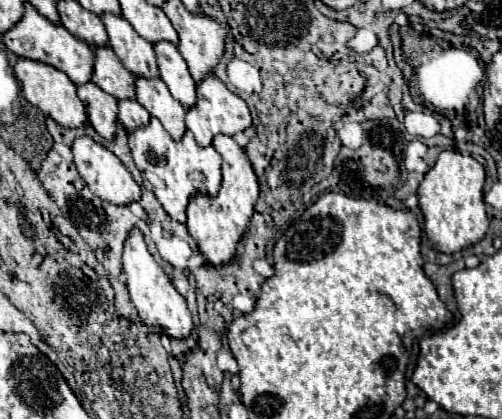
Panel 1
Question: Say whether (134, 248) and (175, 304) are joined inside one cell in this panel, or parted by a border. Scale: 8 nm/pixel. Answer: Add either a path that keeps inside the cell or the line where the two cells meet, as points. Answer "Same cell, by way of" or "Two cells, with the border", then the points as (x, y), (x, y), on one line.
Same cell, by way of (144, 277)

